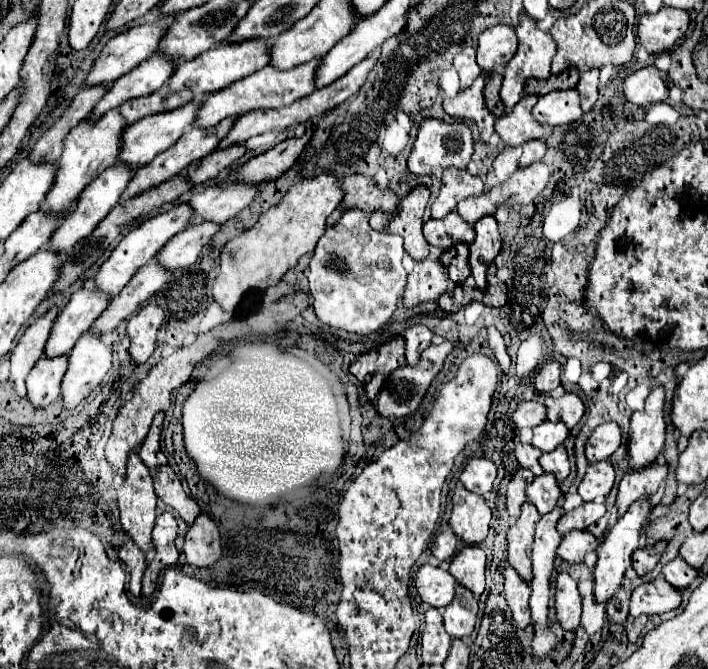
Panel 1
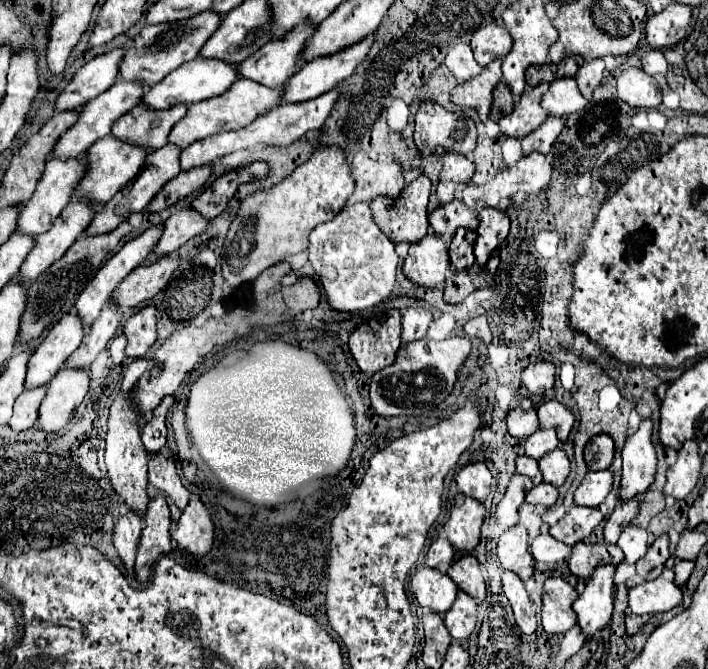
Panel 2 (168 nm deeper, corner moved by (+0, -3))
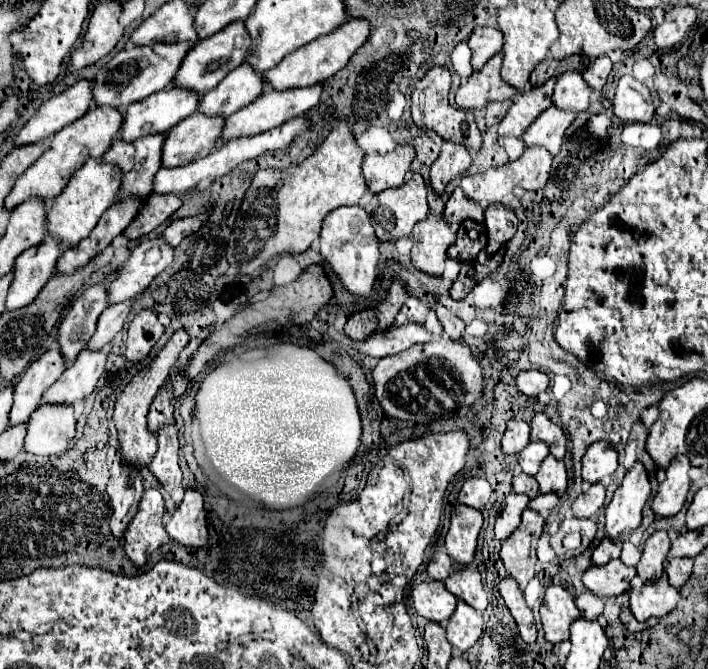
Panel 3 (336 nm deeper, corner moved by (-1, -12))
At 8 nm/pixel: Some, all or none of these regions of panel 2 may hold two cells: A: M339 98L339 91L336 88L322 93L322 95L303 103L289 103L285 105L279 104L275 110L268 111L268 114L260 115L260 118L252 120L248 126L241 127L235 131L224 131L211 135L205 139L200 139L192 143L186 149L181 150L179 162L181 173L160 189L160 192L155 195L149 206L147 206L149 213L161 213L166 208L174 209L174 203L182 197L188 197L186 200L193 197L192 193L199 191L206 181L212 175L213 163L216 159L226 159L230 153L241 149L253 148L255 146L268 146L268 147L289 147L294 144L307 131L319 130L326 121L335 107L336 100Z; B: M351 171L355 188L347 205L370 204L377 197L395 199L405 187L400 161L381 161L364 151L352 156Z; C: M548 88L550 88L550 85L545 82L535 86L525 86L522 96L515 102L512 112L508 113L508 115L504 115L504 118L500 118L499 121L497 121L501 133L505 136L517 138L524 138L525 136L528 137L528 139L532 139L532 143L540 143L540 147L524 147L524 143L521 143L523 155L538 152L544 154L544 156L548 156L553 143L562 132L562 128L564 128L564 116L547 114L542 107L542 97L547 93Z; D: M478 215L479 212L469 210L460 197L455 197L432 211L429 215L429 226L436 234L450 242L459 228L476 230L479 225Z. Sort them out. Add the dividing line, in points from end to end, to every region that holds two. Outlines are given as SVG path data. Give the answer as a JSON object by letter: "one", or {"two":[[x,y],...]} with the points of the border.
{"A":{"two":[[211,164],[196,165],[181,171]]},"B":"one","C":{"two":[[547,114],[540,124],[524,135]]},"D":"one"}

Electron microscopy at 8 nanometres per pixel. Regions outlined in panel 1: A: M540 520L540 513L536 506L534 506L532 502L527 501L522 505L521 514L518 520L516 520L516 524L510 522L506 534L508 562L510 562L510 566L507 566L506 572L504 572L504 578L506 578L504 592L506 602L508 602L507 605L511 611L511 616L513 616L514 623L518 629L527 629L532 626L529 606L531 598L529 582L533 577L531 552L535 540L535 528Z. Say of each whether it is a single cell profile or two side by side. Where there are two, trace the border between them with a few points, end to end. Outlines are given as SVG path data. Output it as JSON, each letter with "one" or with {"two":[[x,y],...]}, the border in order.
{"A":{"two":[[511,565],[519,575],[528,583]]}}

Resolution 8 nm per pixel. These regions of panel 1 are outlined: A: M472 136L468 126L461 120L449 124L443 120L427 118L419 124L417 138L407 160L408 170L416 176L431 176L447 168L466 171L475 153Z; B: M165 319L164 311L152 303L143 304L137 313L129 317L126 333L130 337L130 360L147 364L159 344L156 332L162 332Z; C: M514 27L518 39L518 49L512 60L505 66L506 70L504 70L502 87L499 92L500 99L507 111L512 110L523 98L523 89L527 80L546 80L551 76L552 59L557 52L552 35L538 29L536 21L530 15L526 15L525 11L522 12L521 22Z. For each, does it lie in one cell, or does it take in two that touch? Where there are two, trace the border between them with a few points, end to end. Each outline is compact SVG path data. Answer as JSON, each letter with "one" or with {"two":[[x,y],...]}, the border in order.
{"A":"one","B":"one","C":"one"}

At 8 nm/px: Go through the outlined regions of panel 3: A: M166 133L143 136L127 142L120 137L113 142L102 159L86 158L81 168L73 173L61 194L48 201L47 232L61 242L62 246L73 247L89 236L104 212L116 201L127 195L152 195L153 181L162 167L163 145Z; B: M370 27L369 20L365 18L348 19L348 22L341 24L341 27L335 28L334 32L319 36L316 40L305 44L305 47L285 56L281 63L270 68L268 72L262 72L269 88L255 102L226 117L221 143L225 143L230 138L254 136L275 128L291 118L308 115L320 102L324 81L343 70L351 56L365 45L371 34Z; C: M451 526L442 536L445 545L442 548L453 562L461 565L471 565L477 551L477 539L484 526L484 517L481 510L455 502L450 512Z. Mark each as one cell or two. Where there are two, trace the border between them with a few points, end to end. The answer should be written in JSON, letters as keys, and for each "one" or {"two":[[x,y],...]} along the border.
{"A":{"two":[[102,159],[115,163],[122,169],[123,181],[116,195],[116,200]]},"B":{"two":[[323,82],[318,81],[310,85],[288,87],[282,90],[269,88]]},"C":"one"}

